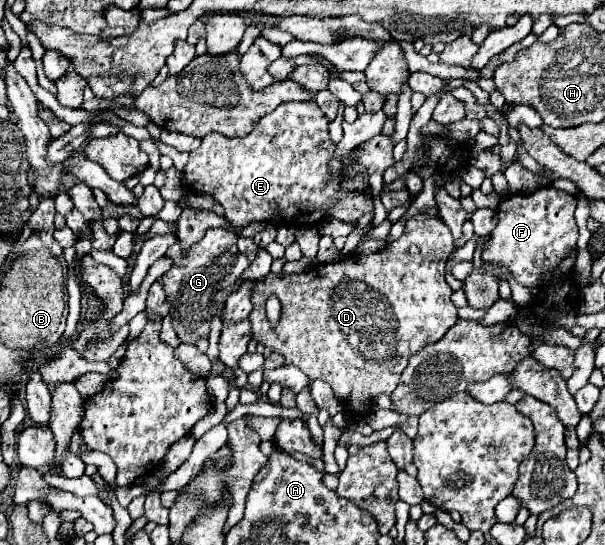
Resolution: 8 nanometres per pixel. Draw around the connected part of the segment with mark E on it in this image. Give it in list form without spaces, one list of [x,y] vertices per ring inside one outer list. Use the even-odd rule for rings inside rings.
[[[283,103],[241,139],[229,139],[217,133],[207,135],[201,147],[189,155],[185,185],[215,197],[225,209],[225,219],[237,231],[243,231],[247,223],[267,221],[277,209],[289,225],[311,225],[325,217],[357,221],[363,213],[373,211],[369,175],[383,173],[395,163],[391,137],[377,135],[369,139],[361,149],[351,151],[351,155],[343,159],[341,171],[333,175],[327,161],[335,145],[329,139],[327,125],[329,121],[317,103]],[[351,161],[361,163],[367,173],[345,181],[345,167]]]

